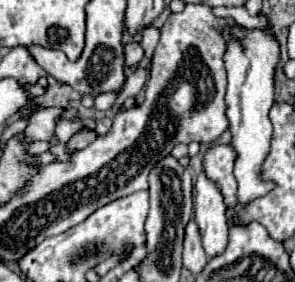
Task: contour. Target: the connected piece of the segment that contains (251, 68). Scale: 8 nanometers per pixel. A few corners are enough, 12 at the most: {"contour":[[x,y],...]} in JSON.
{"contour":[[225,26],[227,120],[243,210],[275,188],[271,152],[279,40]]}

